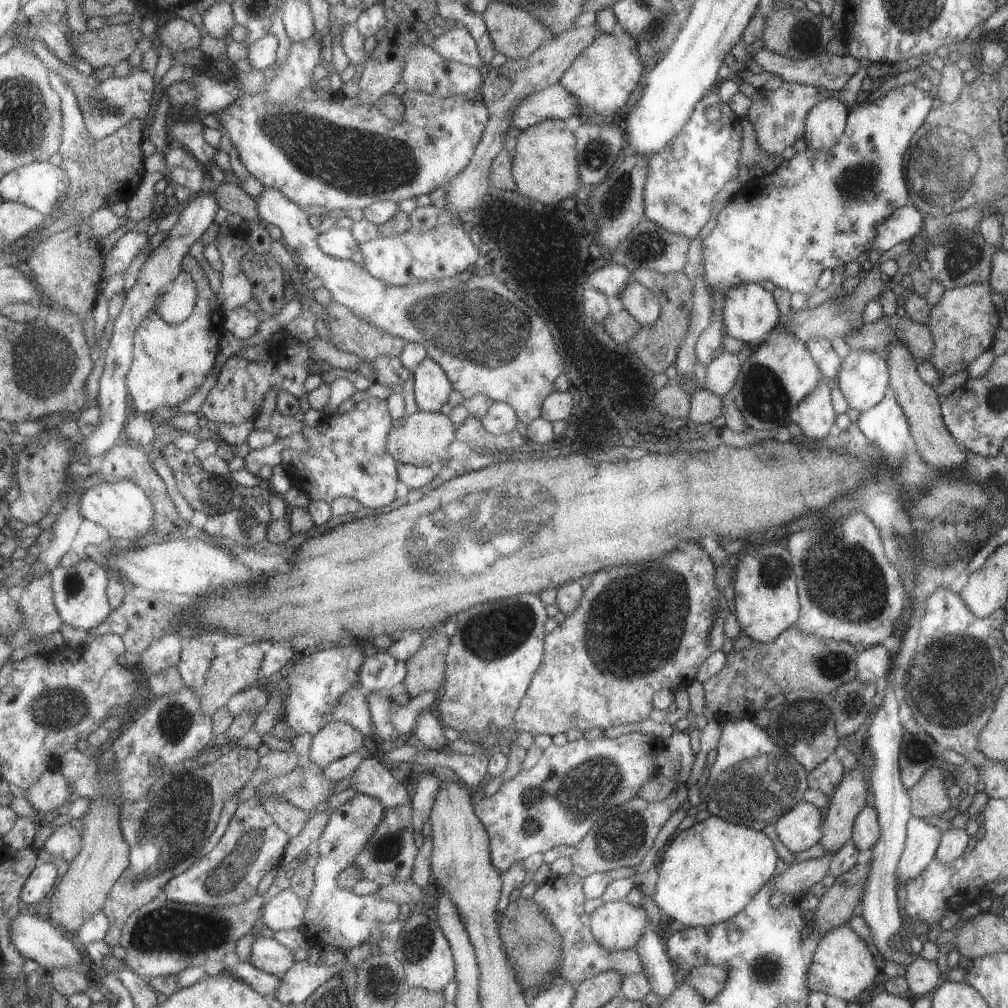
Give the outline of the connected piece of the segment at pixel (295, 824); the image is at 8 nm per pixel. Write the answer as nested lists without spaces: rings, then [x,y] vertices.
[[[267,798],[263,800],[263,804],[267,806],[267,812],[273,816],[275,824],[291,838],[299,838],[299,834],[305,830],[311,818],[305,810],[293,806],[291,802],[279,800],[279,798]]]

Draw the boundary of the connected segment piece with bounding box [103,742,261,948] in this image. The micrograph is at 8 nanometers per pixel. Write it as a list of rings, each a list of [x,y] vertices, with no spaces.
[[[237,742],[229,754],[215,752],[205,768],[177,768],[163,774],[147,798],[139,802],[125,800],[121,828],[131,846],[131,864],[107,896],[103,908],[111,922],[105,938],[107,946],[119,946],[129,918],[147,906],[153,898],[163,896],[163,888],[167,888],[173,878],[179,878],[201,860],[207,842],[219,826],[227,800],[249,784],[249,780],[259,770],[259,760],[261,758],[255,748],[243,748]]]

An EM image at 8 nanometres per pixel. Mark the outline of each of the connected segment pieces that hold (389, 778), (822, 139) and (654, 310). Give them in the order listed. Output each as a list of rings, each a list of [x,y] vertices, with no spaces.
[[[367,758],[361,768],[351,776],[353,790],[357,794],[367,794],[383,802],[387,810],[407,806],[411,802],[411,788],[405,788],[393,774],[393,766],[383,760]]]
[[[837,98],[819,100],[809,112],[805,120],[805,144],[813,150],[827,150],[841,136],[845,122],[849,116],[849,108],[843,106]]]
[[[629,284],[619,300],[619,308],[625,308],[635,316],[643,326],[653,326],[659,322],[663,314],[663,304],[657,298],[657,294],[643,286],[643,284]]]

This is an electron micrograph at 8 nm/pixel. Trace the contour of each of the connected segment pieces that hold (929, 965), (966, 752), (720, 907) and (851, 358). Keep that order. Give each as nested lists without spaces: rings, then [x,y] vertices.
[[[913,958],[903,978],[909,986],[909,992],[917,994],[917,998],[931,994],[937,988],[937,984],[943,980],[943,976],[937,970],[937,960],[929,962],[925,958]]]
[[[943,586],[935,588],[935,592],[925,598],[917,646],[903,678],[905,702],[909,704],[919,730],[929,734],[941,752],[953,750],[975,766],[985,762],[985,756],[977,750],[977,738],[1005,684],[1001,672],[1003,652],[999,650],[1001,644],[1005,644],[1001,628],[1005,622],[1005,610],[995,610],[987,618],[977,618],[967,610],[959,594],[953,594]]]
[[[713,816],[689,830],[679,830],[661,862],[653,906],[675,922],[689,928],[723,924],[745,908],[745,904],[773,878],[777,854],[765,832],[737,826]]]
[[[853,350],[843,362],[833,382],[847,402],[859,414],[873,408],[889,390],[887,360],[875,352]]]

